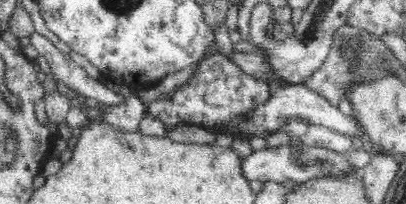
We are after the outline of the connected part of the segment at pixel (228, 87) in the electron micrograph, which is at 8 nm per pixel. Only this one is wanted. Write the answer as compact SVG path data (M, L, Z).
M220 21L213 32L215 43L221 52L202 61L195 73L187 79L188 83L184 83L184 85L180 85L180 89L172 91L171 100L166 100L166 94L162 94L158 99L154 99L154 101L145 105L145 115L166 123L166 126L189 123L217 132L216 129L226 125L230 119L242 117L250 107L254 107L258 103L264 103L270 97L270 87L266 82L243 72L233 61L230 62L228 56L225 55L227 52L232 52L234 48L225 21Z

